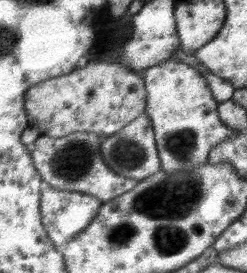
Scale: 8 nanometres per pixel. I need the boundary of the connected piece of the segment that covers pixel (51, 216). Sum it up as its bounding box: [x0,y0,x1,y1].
[42,187,101,247]

